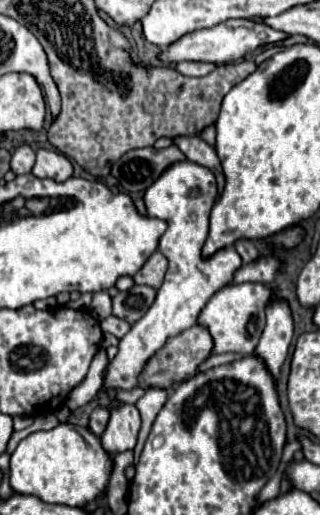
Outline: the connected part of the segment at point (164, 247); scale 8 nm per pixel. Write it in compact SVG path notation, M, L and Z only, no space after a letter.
M189 160L175 162L167 166L165 172L145 190L143 200L147 206L147 216L161 218L169 226L159 238L159 250L169 260L169 268L163 286L157 290L153 306L131 326L129 334L119 340L119 352L107 368L103 388L135 388L137 376L145 362L167 342L167 338L193 326L209 298L227 286L229 278L233 278L233 270L241 266L241 256L235 248L223 248L209 260L201 258L201 248L209 232L209 212L215 204L215 176L209 168L197 166Z

